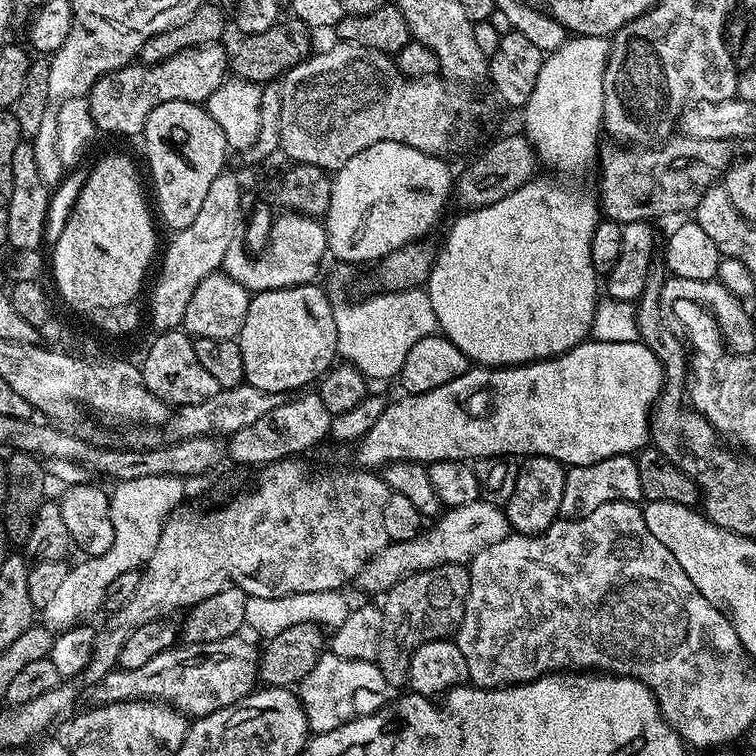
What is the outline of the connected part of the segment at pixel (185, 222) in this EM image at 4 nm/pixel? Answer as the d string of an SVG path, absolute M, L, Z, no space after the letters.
M162 102L162 106L154 106L146 118L143 140L152 188L165 226L171 230L190 226L214 178L225 171L224 159L230 155L226 134L222 134L218 122L210 118L207 107L190 102Z

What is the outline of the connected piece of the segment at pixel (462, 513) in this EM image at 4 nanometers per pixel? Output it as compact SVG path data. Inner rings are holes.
M475 500L466 506L449 508L435 521L433 528L425 527L420 535L406 542L390 542L356 577L355 587L365 588L368 592L387 593L402 578L439 564L467 565L486 546L502 542L510 534L508 519L503 507L487 504L484 500Z

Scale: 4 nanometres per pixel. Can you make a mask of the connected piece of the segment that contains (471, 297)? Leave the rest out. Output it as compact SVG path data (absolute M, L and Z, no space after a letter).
M533 178L526 186L514 190L514 194L510 194L490 206L474 208L460 214L464 216L458 217L453 222L452 229L449 230L448 237L444 240L444 245L436 252L436 260L432 264L432 273L428 275L426 285L430 306L434 306L439 331L447 336L450 342L454 342L454 346L458 346L458 350L462 350L462 354L466 354L473 365L486 368L511 368L514 364L530 364L534 360L551 360L553 356L560 356L574 346L584 343L589 339L592 331L594 310L598 299L598 293L596 293L598 273L590 262L590 238L602 219L597 197L593 193L591 196L588 192L575 192L574 189L567 188L566 185L559 184L556 180L540 179Z

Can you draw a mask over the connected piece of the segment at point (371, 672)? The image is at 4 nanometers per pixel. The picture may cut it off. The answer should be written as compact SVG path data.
M331 654L320 656L318 662L314 662L314 670L310 670L298 685L300 705L312 734L338 730L338 726L346 722L374 714L389 703L388 692L390 686L375 662L338 658Z

